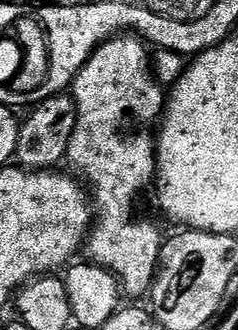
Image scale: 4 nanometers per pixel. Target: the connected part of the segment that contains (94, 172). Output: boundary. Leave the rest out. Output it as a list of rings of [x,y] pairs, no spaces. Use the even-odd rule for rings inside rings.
[[[135,35],[112,37],[104,41],[81,67],[73,82],[77,125],[73,127],[73,139],[65,158],[66,164],[71,164],[76,169],[74,172],[85,182],[93,202],[93,224],[85,242],[86,252],[91,252],[90,260],[94,264],[118,277],[122,292],[126,296],[128,293],[131,299],[139,299],[142,293],[144,296],[150,290],[161,264],[159,251],[165,240],[153,222],[131,218],[139,196],[150,185],[152,188],[157,177],[157,141],[153,134],[165,112],[165,89],[155,80],[153,61],[146,48],[148,46]]]

